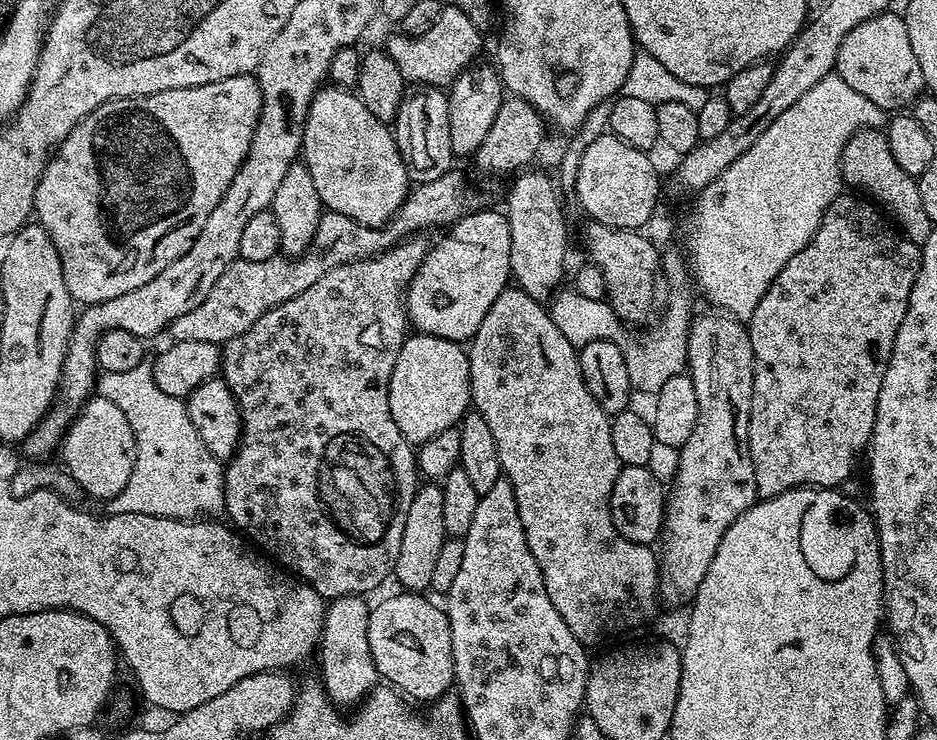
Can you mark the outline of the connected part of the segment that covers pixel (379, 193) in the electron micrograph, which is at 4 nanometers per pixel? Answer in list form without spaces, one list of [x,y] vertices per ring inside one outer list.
[[[324,86],[310,102],[304,123],[302,163],[314,178],[321,205],[375,228],[385,224],[410,191],[408,166],[396,144],[393,129],[366,110],[355,91]]]

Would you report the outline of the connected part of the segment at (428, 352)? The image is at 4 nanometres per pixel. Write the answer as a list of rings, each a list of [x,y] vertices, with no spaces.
[[[425,332],[409,335],[394,362],[388,393],[390,414],[394,414],[398,430],[402,430],[413,446],[426,443],[430,438],[442,434],[442,430],[457,427],[469,411],[472,398],[465,345]]]

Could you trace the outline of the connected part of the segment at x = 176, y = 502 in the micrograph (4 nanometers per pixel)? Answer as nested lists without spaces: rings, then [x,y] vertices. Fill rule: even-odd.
[[[145,362],[134,366],[134,370],[114,370],[100,372],[95,391],[102,398],[114,402],[126,419],[136,443],[136,457],[133,462],[133,473],[130,474],[126,486],[111,497],[112,512],[118,514],[154,514],[175,520],[194,520],[208,518],[212,512],[220,512],[224,506],[224,468],[210,450],[206,450],[206,442],[198,438],[198,430],[194,430],[194,422],[190,422],[187,403],[179,396],[165,394],[158,390],[154,382],[151,363]]]

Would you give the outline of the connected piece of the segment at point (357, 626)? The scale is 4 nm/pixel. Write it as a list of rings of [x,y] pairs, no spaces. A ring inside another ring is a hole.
[[[363,595],[340,596],[337,600],[327,601],[324,609],[324,630],[320,633],[318,645],[320,672],[324,675],[322,687],[329,700],[337,706],[359,705],[378,684],[370,638],[367,637],[370,604],[364,600],[367,599]]]

